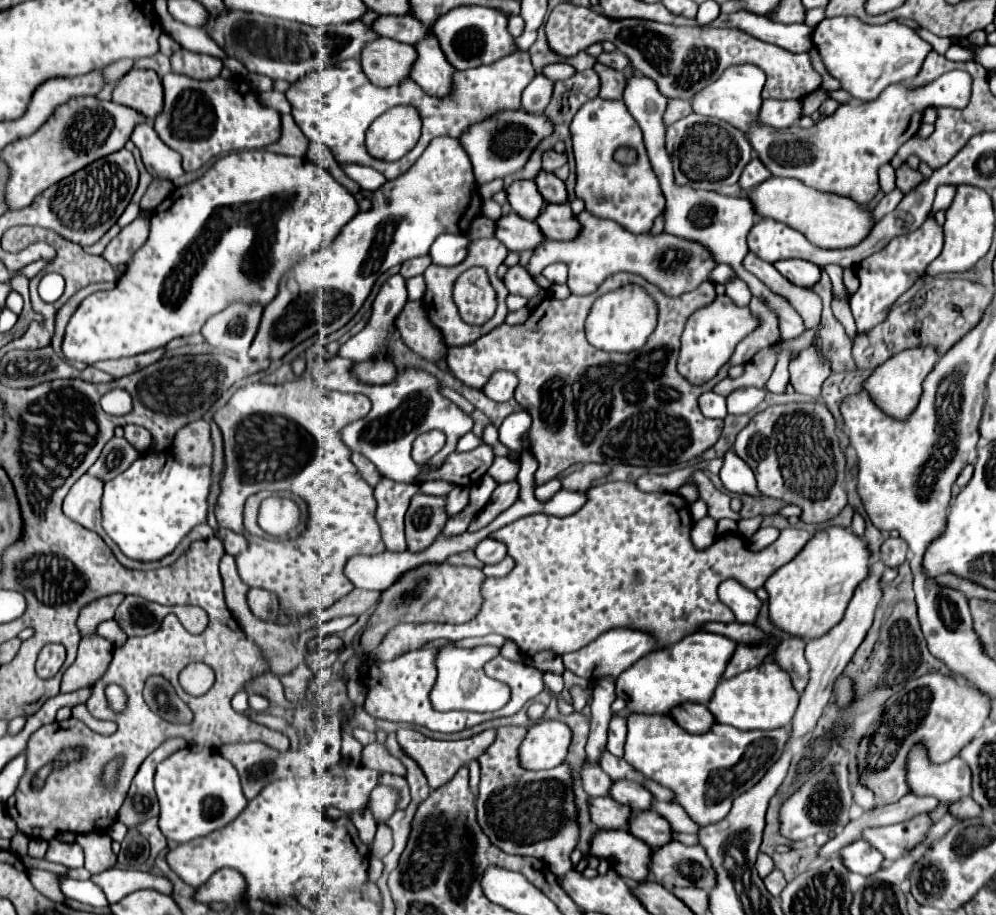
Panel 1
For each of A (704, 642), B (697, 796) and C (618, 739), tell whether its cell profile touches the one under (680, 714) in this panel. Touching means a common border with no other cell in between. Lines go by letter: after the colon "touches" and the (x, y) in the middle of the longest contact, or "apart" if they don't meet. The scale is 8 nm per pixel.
A: touches (688, 702)
B: touches (688, 731)
C: apart

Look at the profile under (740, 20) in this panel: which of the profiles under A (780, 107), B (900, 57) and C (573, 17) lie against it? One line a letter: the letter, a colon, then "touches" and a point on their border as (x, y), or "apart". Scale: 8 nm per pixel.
A: apart
B: touches (811, 37)
C: touches (758, 38)

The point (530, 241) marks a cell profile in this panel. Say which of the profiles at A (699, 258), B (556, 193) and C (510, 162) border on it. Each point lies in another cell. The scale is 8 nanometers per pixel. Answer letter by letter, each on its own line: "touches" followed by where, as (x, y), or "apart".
A: touches (539, 246)
B: apart
C: apart

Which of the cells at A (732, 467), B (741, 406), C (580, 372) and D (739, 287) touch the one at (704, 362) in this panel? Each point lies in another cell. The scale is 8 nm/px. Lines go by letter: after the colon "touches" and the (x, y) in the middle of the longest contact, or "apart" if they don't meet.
A: apart
B: apart
C: touches (730, 355)
D: touches (735, 302)

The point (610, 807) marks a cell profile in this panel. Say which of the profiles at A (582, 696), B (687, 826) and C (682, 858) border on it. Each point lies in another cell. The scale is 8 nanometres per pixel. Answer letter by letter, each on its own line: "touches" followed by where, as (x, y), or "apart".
A: apart
B: apart
C: apart

